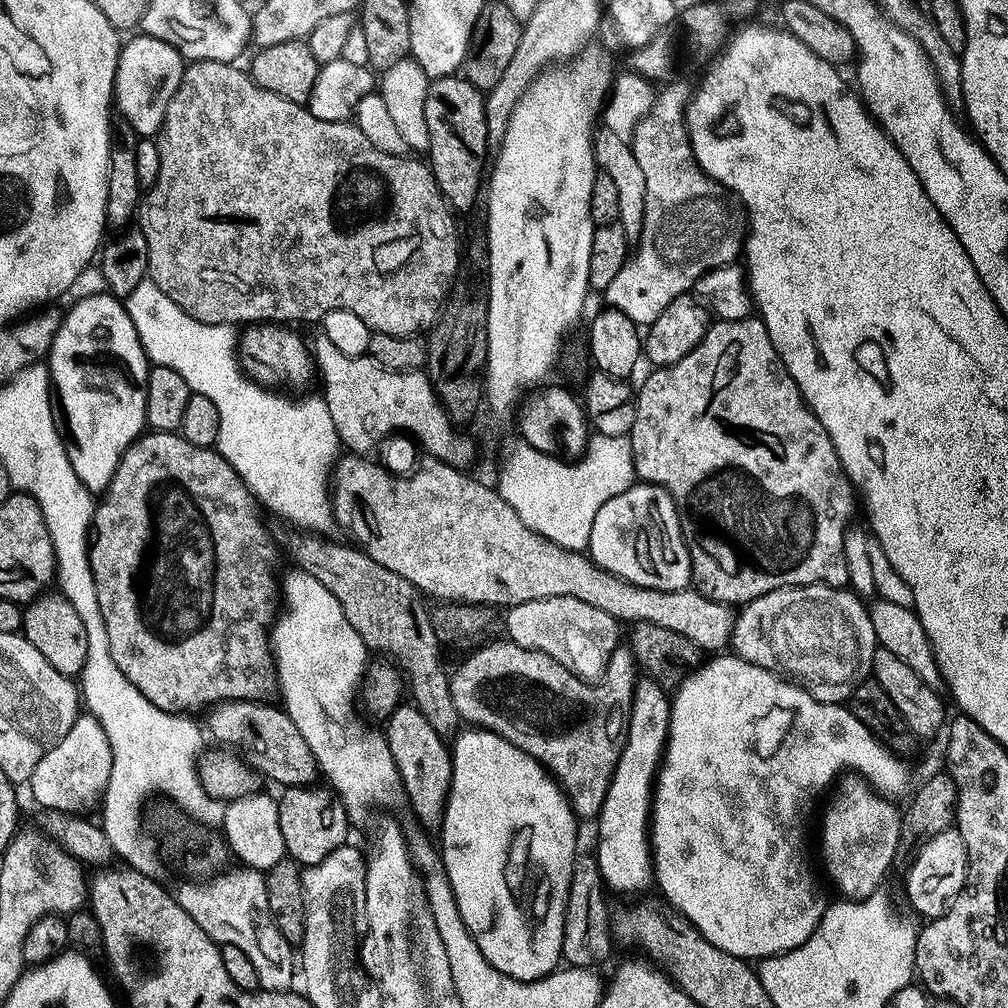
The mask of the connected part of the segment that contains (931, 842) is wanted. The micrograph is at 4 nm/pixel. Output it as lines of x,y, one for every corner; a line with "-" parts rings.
954,826
933,831
933,836
920,848
916,861
908,868
908,881
904,892
912,908
923,918
943,916
960,893
968,878
968,851
962,834

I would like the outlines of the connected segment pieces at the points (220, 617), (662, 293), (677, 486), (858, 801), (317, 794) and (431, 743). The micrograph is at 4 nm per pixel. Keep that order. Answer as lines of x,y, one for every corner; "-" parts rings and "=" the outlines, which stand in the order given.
149,431
147,434
141,435
140,439
135,440
127,450
124,451
124,457
118,462
116,472
112,475
112,481
102,493
102,499
99,501
98,507
94,512
94,528
100,533
93,535
90,540
88,550
88,561
90,562
90,570
94,574
94,586
98,590
98,610
102,610
102,622
106,622
106,638
110,642
110,658
114,662
114,666
118,666
118,670
122,670
122,674
126,674
126,678
130,683
143,694
150,702
154,702
154,706
158,706
167,712
175,712
177,714
196,714
199,708
207,709
209,706
218,704
226,700
252,700
267,701
268,695
274,692
274,661
270,655
270,636
266,629
269,627
270,621
273,619
272,612
272,595
277,595
278,588
272,585
272,563
276,560
276,544
272,541
272,536
268,533
268,528
264,525
264,520
260,517
262,513
261,505
258,503
252,491
244,485
244,480
234,470
234,466
230,466
228,459
220,453
215,447
199,448
194,446
194,442
186,442
186,438
174,432
154,432
=
671,84
659,89
651,110
630,137
630,147
644,179
640,245
635,245
627,270
602,289
603,303
629,316
637,326
653,324
674,298
685,295
695,285
699,276
711,268
733,263
742,252
741,237
736,237
732,220
716,197
713,181
701,172
692,157
686,127
690,88
=
760,319
716,320
709,323
708,333
694,350
690,350
690,354
686,354
686,358
674,365
652,370
648,381
638,388
636,421
630,439
637,477
645,484
662,486
676,503
676,512
680,516
680,533
684,536
684,545
688,547
692,563
691,583
702,595
718,603
743,606
779,588
807,584
828,584
830,587
842,588
848,584
844,535
850,531
848,519
851,518
856,504
858,508
852,481
844,474
842,462
834,450
834,442
830,442
830,434
826,434
822,422
804,403
803,394
798,390
794,378
790,378
785,370
780,355
774,350
770,334
=
855,773
843,775
835,783
831,796
832,798
826,806
828,821
824,824
824,854
822,858
828,863
826,872
845,899
865,900
870,894
879,891
882,886
880,884
898,852
902,820
897,808
893,805
895,803
889,797
876,792
863,777
857,776
=
324,786
318,787
285,787
278,796
278,822
282,826
284,850
301,866
320,864
334,850
345,847
347,840
344,839
350,830
348,815
336,793
=
408,702
401,703
388,717
386,735
406,801
412,807
413,814
426,827
435,829
444,819
444,806
448,803
448,792
452,788
452,754
449,745
434,732
419,710

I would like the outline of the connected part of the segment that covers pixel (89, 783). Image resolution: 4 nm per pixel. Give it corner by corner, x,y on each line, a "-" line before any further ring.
91,714
77,716
58,746
52,747
31,772
28,787
36,803
50,812
84,814
103,799
113,769
113,751
105,731

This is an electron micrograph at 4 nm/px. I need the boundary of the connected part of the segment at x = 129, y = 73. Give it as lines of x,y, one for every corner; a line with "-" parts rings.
137,34
133,40
123,41
116,63
114,104
138,135
152,138
159,132
185,67
186,61
178,49
158,38

